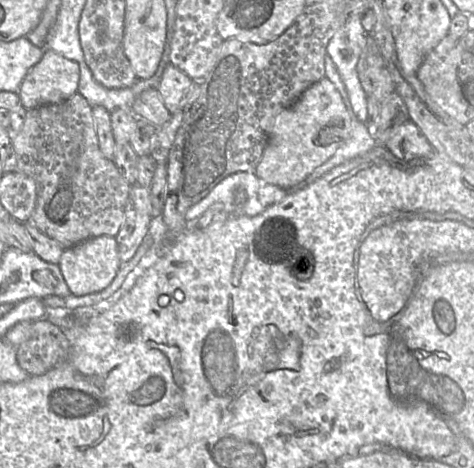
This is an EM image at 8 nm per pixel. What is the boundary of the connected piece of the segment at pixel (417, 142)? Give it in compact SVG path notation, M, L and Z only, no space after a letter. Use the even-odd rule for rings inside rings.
M409 119L392 131L386 148L394 157L401 160L425 157L432 153L432 147L424 134Z

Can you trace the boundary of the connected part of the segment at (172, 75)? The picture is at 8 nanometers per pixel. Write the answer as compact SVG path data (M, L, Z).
M171 63L166 66L158 91L160 92L166 108L171 114L175 113L179 105L188 94L193 80Z

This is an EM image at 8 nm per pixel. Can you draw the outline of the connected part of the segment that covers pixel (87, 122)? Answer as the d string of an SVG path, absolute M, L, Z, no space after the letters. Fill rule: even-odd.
M76 93L60 103L28 110L22 128L12 134L17 171L33 178L38 185L38 200L31 222L64 249L99 236L116 236L125 220L125 209L132 188L114 161L102 154L92 109L88 101Z

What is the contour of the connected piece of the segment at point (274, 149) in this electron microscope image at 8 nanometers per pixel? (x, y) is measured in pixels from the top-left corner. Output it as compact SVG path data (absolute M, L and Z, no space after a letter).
M324 77L274 117L267 145L254 172L269 184L294 187L330 158L349 138L350 132L351 115L334 83Z

